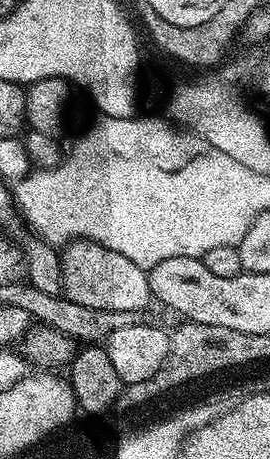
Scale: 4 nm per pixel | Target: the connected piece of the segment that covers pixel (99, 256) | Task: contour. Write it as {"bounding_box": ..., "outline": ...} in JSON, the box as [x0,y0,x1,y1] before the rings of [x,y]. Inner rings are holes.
{"bounding_box":[59,239,152,313],"outline":[[[80,239],[70,242],[62,250],[59,262],[63,280],[62,295],[73,303],[108,311],[135,313],[143,311],[147,304],[152,304],[148,270],[133,263],[133,259],[125,259],[125,255],[98,245],[96,241]]]}

